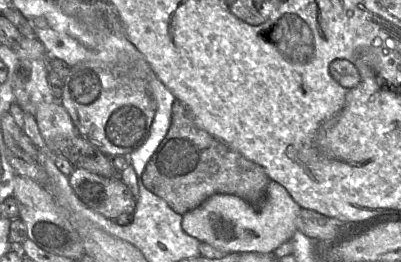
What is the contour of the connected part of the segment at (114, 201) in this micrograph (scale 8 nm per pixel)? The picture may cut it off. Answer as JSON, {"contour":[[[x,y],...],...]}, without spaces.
{"contour":[[[74,168],[69,183],[81,202],[109,219],[133,214],[136,199],[117,173],[106,178],[84,168]]]}

